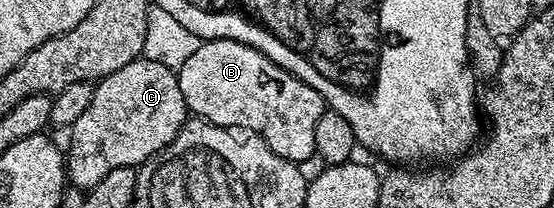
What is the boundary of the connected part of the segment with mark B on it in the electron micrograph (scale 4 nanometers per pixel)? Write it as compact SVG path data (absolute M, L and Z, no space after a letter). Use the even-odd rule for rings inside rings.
M221 37L204 39L201 40L198 51L194 51L194 55L190 55L186 63L182 63L178 76L182 87L182 99L193 118L209 121L218 127L255 133L268 144L270 151L282 155L282 159L287 161L299 163L315 154L314 127L326 110L322 95L318 95L314 87L302 83L302 79L290 75L290 71L278 67L278 63L262 55L262 51L246 43Z

